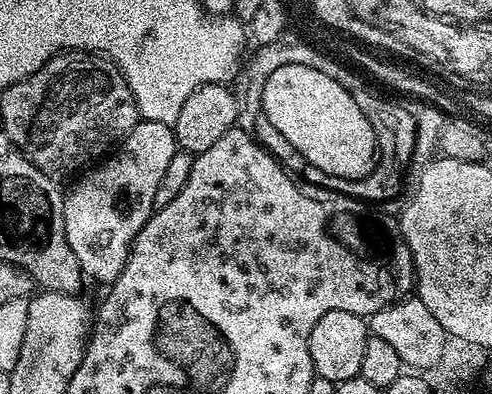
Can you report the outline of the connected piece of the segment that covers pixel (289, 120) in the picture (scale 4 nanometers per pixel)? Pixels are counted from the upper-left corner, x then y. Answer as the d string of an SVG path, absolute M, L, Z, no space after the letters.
M302 64L280 66L280 70L275 70L268 82L264 82L260 112L268 118L268 122L272 122L272 126L276 126L276 130L280 130L283 138L294 141L294 148L301 148L326 174L338 173L340 178L359 180L375 166L376 141L368 118L364 118L364 110L360 110L347 85L322 74L318 69Z

